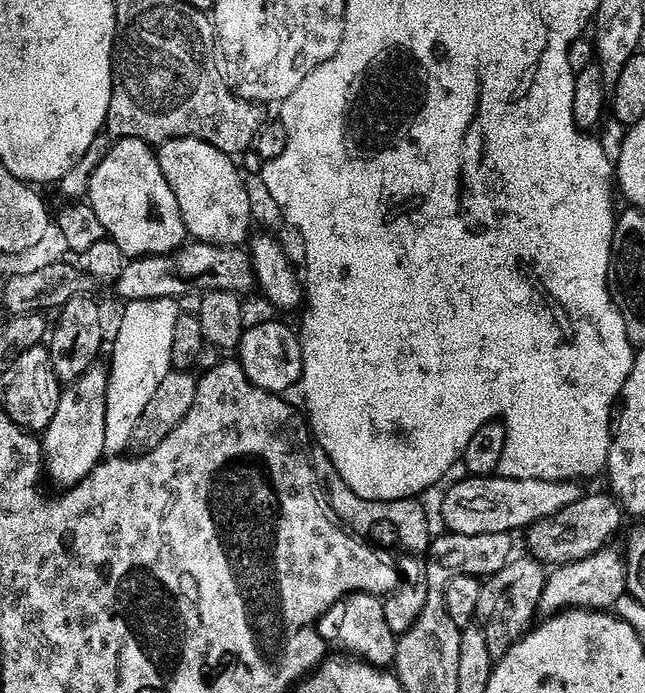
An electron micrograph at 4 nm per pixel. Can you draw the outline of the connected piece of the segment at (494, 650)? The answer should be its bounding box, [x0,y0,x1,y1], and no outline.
[474,558,548,658]

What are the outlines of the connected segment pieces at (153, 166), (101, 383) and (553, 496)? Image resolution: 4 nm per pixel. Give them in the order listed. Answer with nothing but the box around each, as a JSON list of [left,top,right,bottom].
[[86,140,186,258],[42,362,108,489],[440,474,582,536]]

